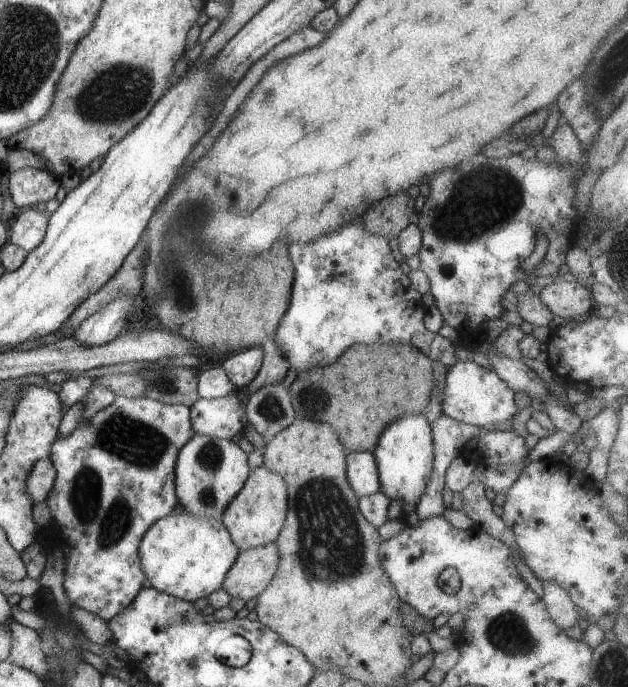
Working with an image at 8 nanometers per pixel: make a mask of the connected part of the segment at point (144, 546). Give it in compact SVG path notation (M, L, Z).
M188 509L158 520L146 532L139 549L141 566L147 577L145 586L190 603L222 589L239 552L220 519Z

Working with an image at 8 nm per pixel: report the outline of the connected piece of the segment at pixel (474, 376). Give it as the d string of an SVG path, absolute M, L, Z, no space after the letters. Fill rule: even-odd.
M457 362L447 372L445 388L441 394L443 414L457 422L468 424L473 430L512 422L518 412L518 406L514 401L515 392L498 377L496 372L474 362Z

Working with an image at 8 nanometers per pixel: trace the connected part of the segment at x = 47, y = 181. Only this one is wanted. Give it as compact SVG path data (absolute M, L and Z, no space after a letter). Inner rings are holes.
M24 168L9 172L10 196L17 211L29 209L30 206L46 204L57 196L60 180L47 171Z

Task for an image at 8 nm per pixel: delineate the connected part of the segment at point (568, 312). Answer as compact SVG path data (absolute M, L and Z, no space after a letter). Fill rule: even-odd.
M567 277L554 279L538 296L554 316L569 320L586 316L593 303L590 287Z

